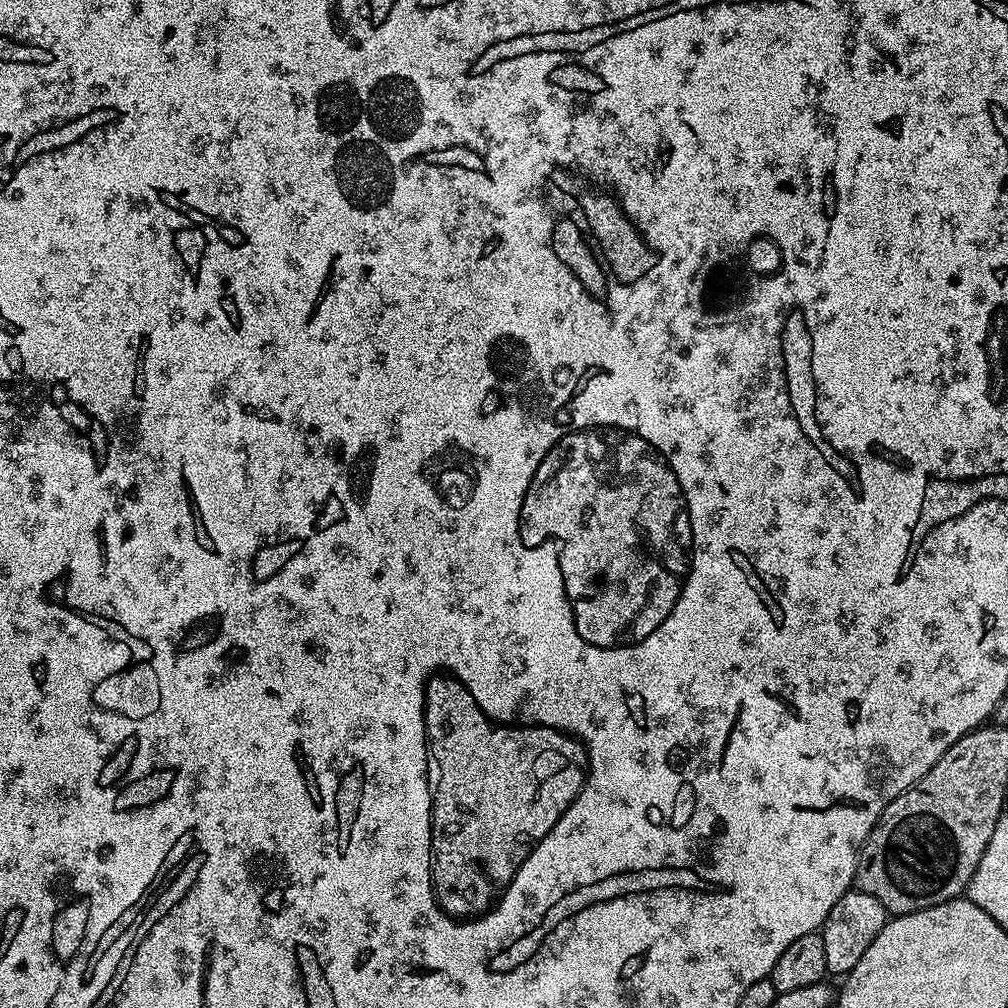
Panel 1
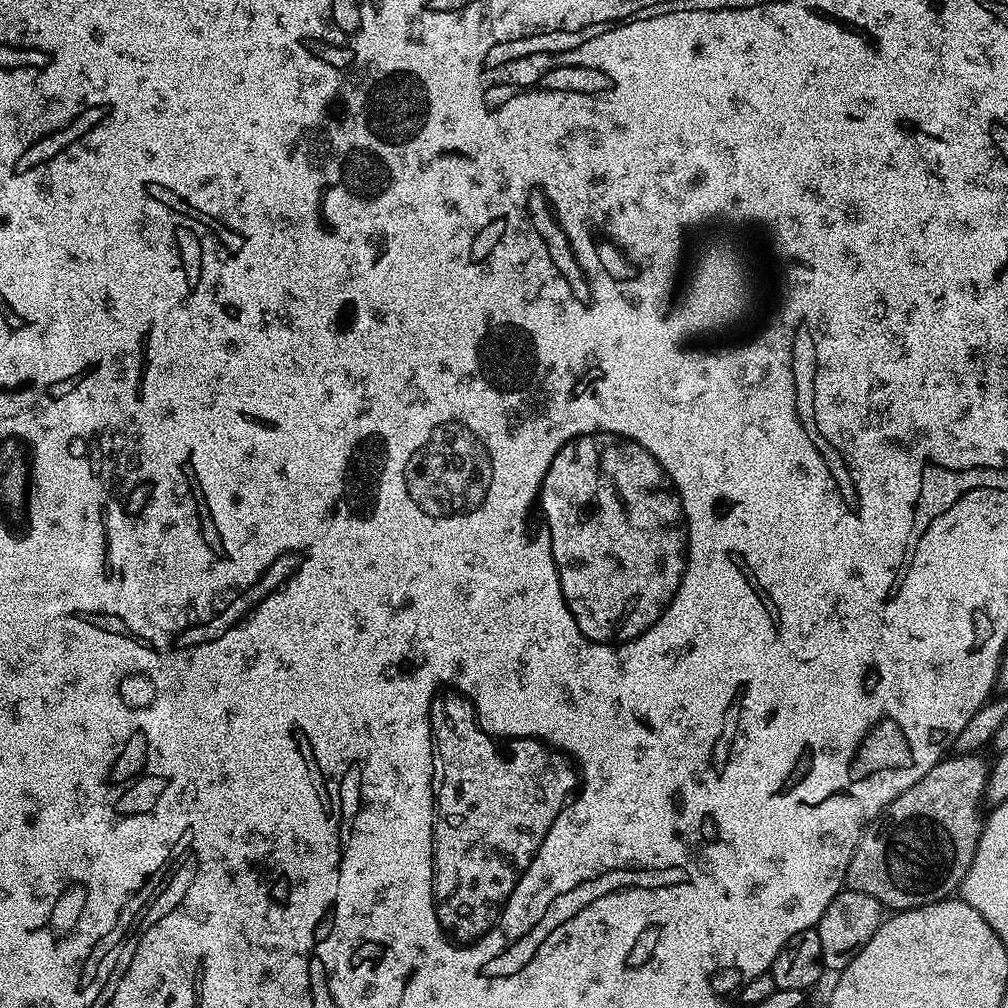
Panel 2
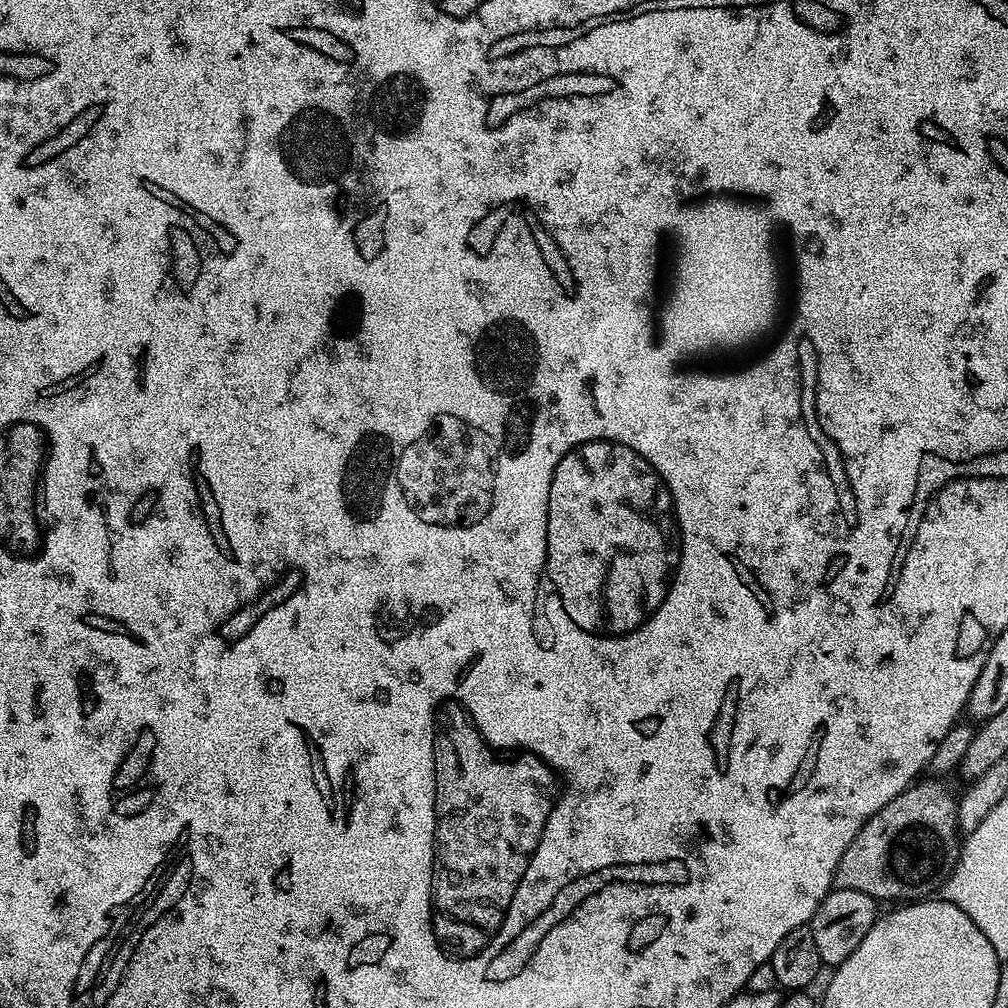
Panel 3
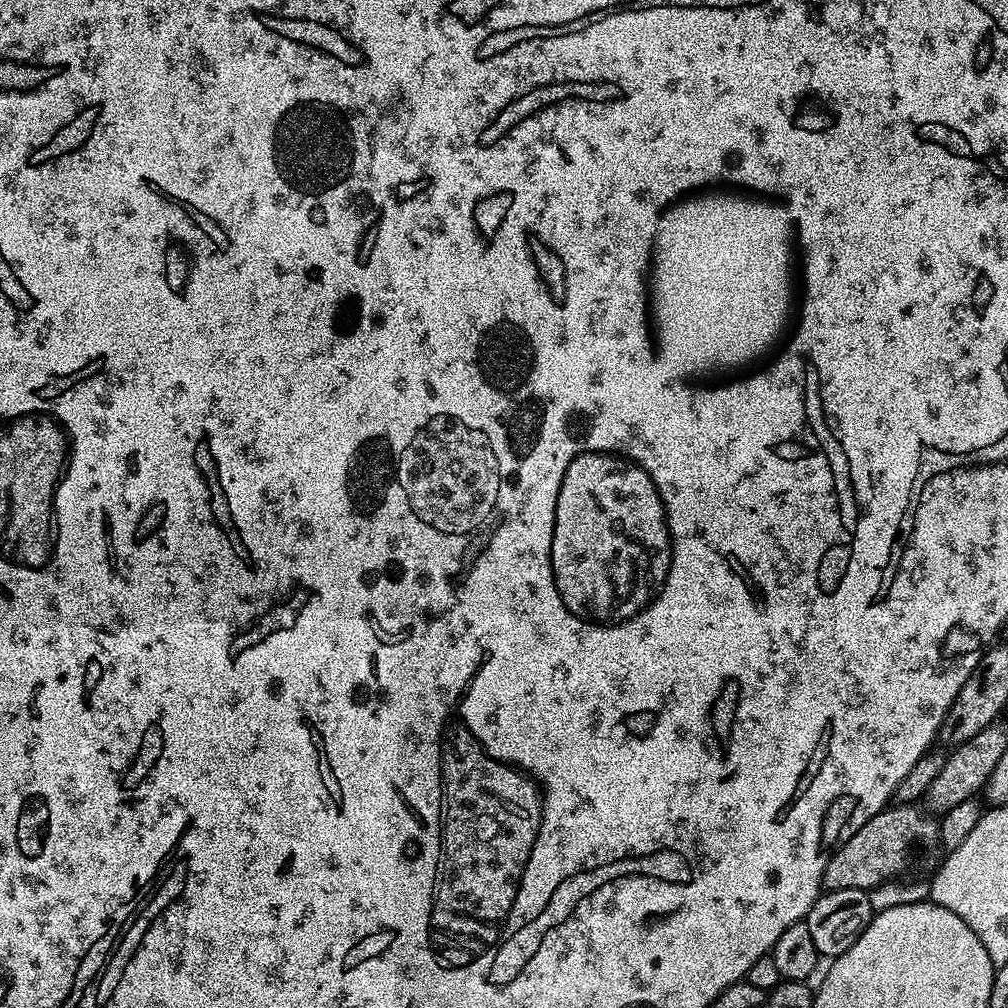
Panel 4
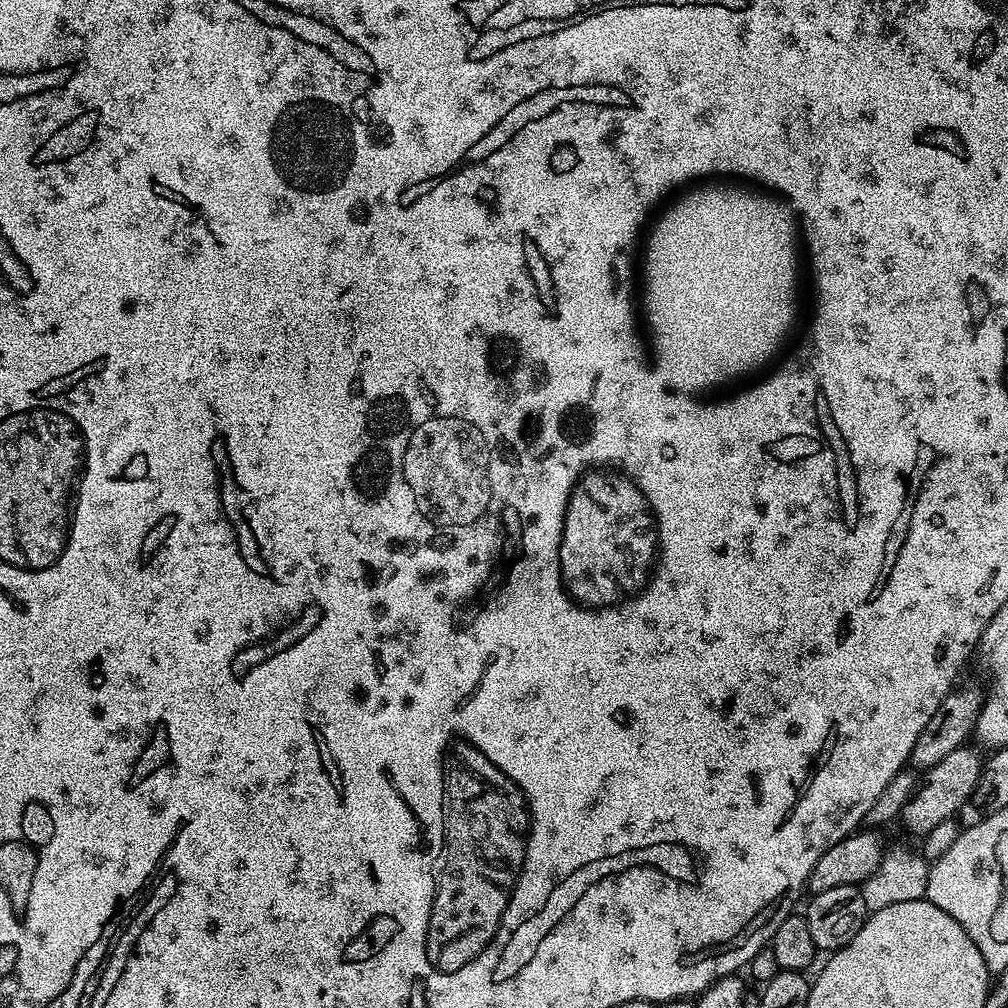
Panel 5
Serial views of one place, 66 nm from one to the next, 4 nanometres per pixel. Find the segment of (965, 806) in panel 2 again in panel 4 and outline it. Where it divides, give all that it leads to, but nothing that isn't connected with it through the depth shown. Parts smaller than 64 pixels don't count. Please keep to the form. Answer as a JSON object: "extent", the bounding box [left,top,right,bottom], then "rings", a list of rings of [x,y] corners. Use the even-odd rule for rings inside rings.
{"extent":[822,806,941,892],"rings":[[[889,806],[883,812],[874,814],[874,818],[870,818],[870,822],[854,834],[854,838],[847,840],[832,854],[822,874],[822,889],[824,892],[868,892],[880,884],[907,877],[907,872],[935,873],[941,859],[941,825],[937,817],[920,806]]]}

